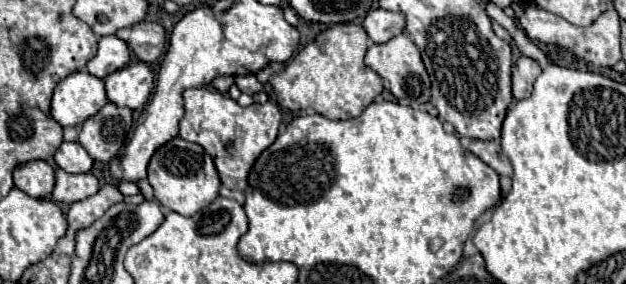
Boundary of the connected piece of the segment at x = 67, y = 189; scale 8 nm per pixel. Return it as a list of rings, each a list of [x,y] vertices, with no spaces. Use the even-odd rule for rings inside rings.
[[[56,168],[56,186],[52,192],[52,200],[72,204],[96,194],[98,188],[98,178],[92,172],[70,174],[62,168]]]

